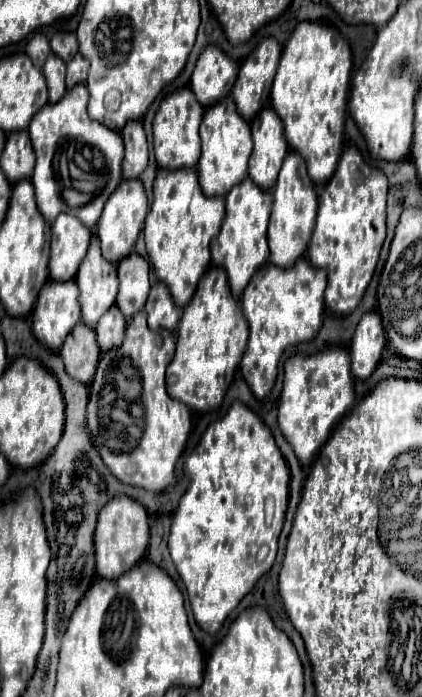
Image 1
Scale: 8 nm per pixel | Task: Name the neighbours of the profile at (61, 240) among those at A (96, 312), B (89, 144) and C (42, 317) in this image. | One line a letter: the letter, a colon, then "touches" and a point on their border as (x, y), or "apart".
A: touches (84, 258)
B: touches (75, 216)
C: touches (62, 280)

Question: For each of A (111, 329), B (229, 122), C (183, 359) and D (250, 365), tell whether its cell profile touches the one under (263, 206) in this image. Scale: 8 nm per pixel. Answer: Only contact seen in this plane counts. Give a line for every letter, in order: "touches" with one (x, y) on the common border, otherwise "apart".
A: apart
B: touches (235, 184)
C: touches (227, 280)
D: touches (249, 280)

